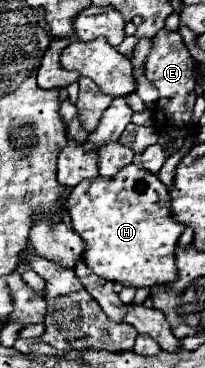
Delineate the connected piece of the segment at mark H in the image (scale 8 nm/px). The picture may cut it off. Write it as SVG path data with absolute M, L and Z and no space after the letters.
M129 164L121 168L113 178L97 176L93 180L77 184L69 198L65 200L65 210L71 218L73 230L83 238L85 264L101 278L111 282L121 282L123 286L153 286L173 282L175 276L175 246L185 226L175 222L169 212L169 190L153 172L145 172L145 168L137 164Z

